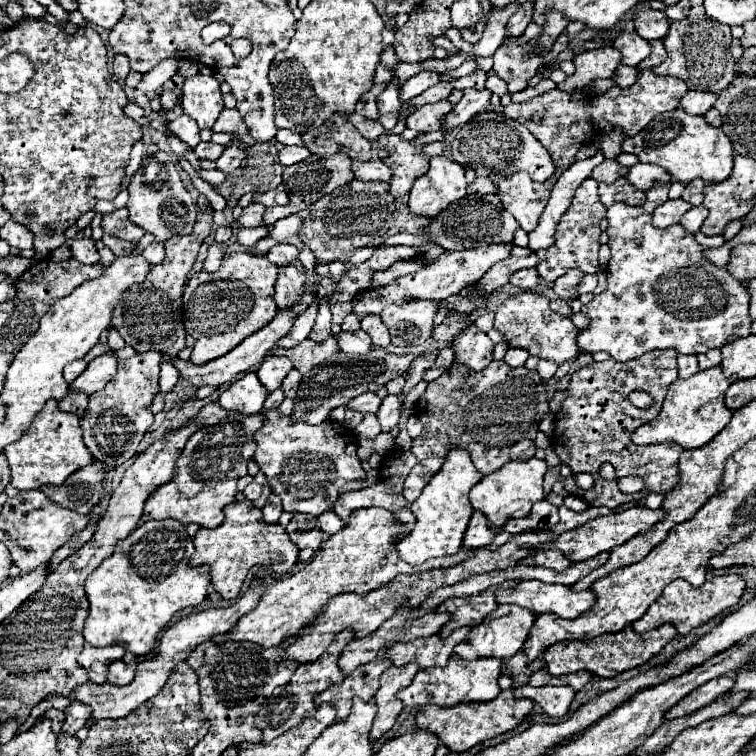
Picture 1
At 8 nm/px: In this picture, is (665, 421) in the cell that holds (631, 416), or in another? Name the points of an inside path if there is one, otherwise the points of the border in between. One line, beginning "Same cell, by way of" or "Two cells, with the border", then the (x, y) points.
Two cells, with the border (679, 377), (670, 384), (658, 416), (651, 422), (639, 427), (634, 432), (633, 441), (637, 445), (676, 443), (685, 449)

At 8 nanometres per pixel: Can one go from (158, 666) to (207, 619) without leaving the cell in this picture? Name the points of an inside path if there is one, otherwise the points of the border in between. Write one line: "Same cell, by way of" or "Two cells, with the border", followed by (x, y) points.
Same cell, by way of (178, 644)

